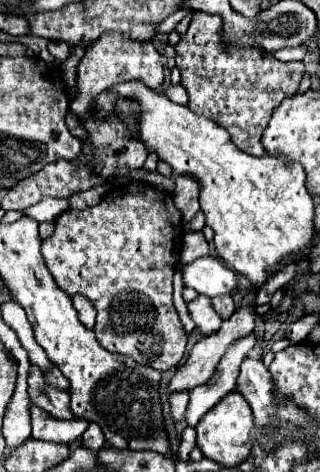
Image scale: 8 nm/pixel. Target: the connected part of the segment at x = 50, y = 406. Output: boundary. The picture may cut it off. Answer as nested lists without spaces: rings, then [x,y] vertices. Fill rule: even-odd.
[[[31,367],[27,383],[29,383],[29,397],[33,403],[37,403],[41,409],[45,409],[47,413],[51,413],[57,419],[75,419],[71,413],[71,407],[69,407],[69,393],[49,387],[43,381],[41,369]]]

